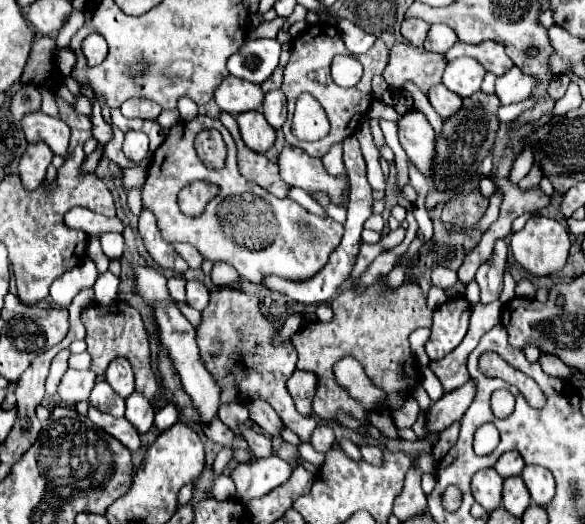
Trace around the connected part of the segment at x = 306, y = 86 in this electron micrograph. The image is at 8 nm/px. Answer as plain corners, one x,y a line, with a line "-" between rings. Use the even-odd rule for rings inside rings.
319,22
319,24
313,24
309,26
301,36
297,36
293,40
293,48
291,48
291,58
283,70
283,94
287,96
287,122
283,124
283,132
285,132
285,140
291,144
291,146
297,146
301,150
305,150
309,156
325,156
331,148
331,144
335,142
343,142
345,138
353,136
359,122
365,118
367,110
369,110
369,104
373,100
373,92
371,92
371,78
375,74
381,74
385,64
387,64
387,46
383,44
381,38
375,40
373,48
365,54
361,54
357,60
363,64
363,78
359,84
355,84
353,88
341,88
337,86
333,80
331,80
331,60
337,56
337,54
347,54
347,48
337,32
335,26
329,26
325,22
-
303,92
309,92
313,94
321,106
325,108
325,112
329,114
329,122
331,122
331,132
323,138
323,140
317,140
317,142
301,142
297,140
291,133
291,122
295,110
295,100
299,94

